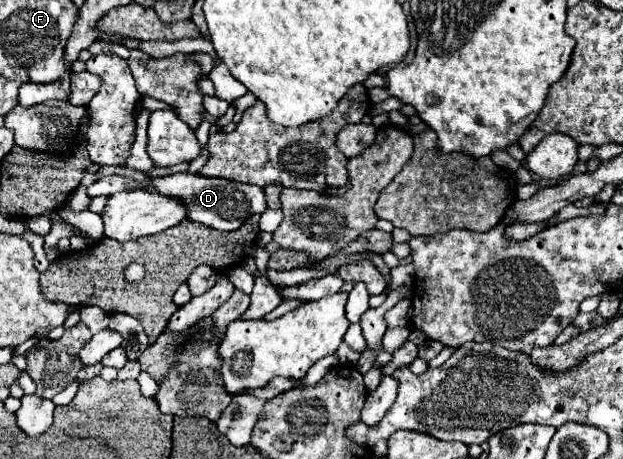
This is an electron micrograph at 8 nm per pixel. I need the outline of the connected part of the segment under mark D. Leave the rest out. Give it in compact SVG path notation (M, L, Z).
M181 172L181 174L169 174L163 178L151 178L151 180L141 180L141 182L135 182L131 178L123 178L123 180L125 180L123 182L125 190L153 190L155 194L181 198L181 202L187 204L187 210L189 210L187 218L191 222L199 222L223 232L237 230L251 214L261 214L267 208L263 188L253 186L253 184L231 182L223 178L207 178L201 174Z

